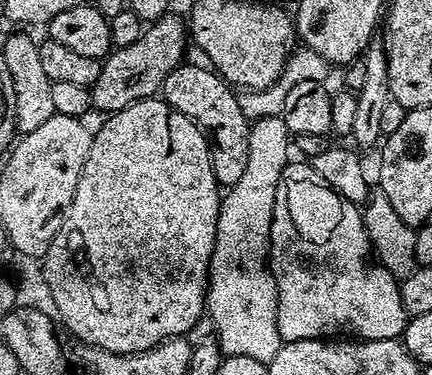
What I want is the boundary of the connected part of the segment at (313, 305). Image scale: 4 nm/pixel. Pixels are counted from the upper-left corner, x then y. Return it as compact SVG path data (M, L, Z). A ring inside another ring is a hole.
M286 177L279 184L275 192L275 204L273 205L273 219L269 222L269 256L267 259L268 269L271 271L275 284L277 285L277 323L279 332L285 342L298 342L308 338L328 339L330 336L352 336L357 340L383 340L384 338L400 339L405 332L407 315L401 299L401 288L398 279L382 266L380 261L369 259L371 247L369 234L365 230L365 220L362 211L356 205L344 201L341 195L336 194L324 182L316 177L292 178Z

